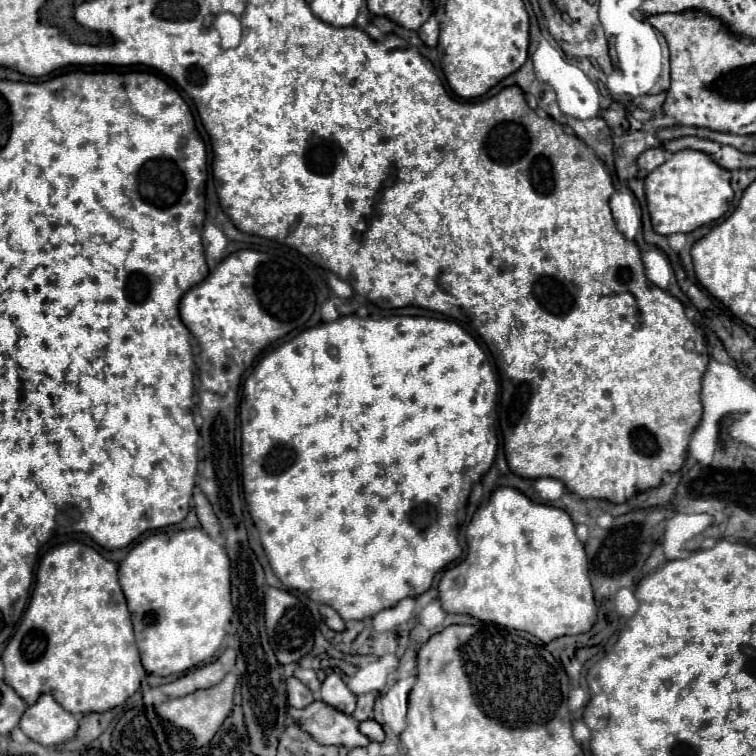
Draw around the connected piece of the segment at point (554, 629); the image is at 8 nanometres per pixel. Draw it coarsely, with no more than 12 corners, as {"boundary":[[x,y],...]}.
{"boundary":[[497,488],[439,582],[447,614],[543,642],[597,606],[571,516]]}

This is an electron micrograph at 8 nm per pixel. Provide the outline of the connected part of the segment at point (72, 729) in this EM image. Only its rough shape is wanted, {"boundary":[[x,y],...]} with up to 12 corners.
{"boundary":[[51,694],[27,708],[19,728],[41,746],[75,738],[79,720]]}

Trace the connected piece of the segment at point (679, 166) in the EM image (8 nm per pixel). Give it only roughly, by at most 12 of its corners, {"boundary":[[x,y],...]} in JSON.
{"boundary":[[679,150],[645,178],[653,230],[693,232],[733,202],[725,170]]}

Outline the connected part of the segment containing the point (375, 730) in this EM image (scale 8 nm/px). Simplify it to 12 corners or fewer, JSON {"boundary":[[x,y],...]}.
{"boundary":[[365,720],[359,730],[375,742],[383,742],[385,732],[375,720]]}

